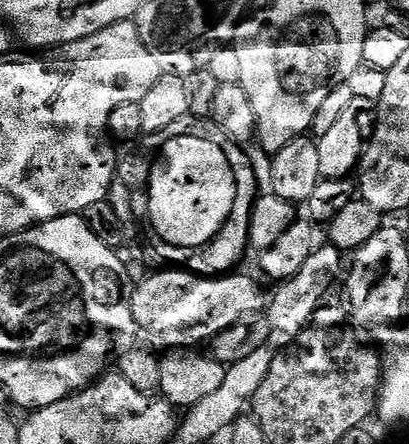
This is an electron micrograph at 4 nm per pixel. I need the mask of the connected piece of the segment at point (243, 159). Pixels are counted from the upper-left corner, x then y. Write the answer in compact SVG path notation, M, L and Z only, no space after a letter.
M191 114L182 116L182 120L174 120L174 124L170 124L167 128L162 128L162 132L154 132L153 134L144 134L135 145L136 151L119 159L118 162L118 178L127 186L135 187L137 185L136 178L143 179L149 173L150 167L153 165L154 159L163 151L167 142L174 140L180 134L189 134L190 136L203 136L213 139L222 148L222 152L226 156L226 160L230 164L230 168L234 172L234 184L236 185L236 195L234 196L234 204L238 208L238 218L240 214L240 222L247 224L252 215L252 209L256 203L258 195L261 193L262 187L256 179L256 166L252 163L252 158L247 154L245 147L241 143L235 142L230 136L226 136L220 132L219 126L215 122L206 118L194 118Z

